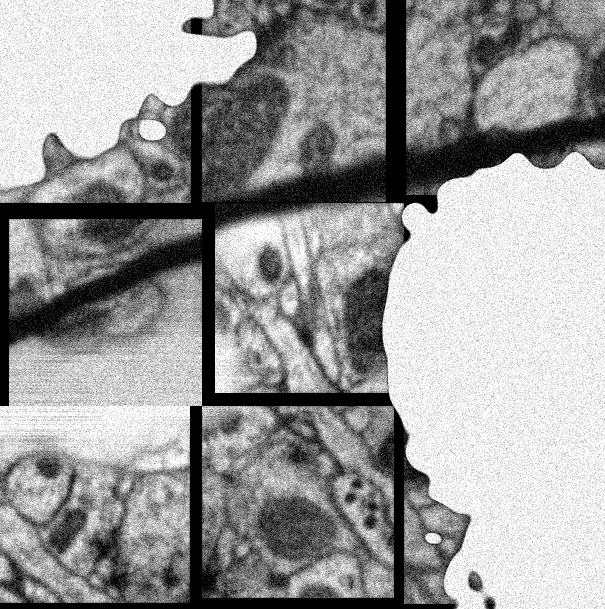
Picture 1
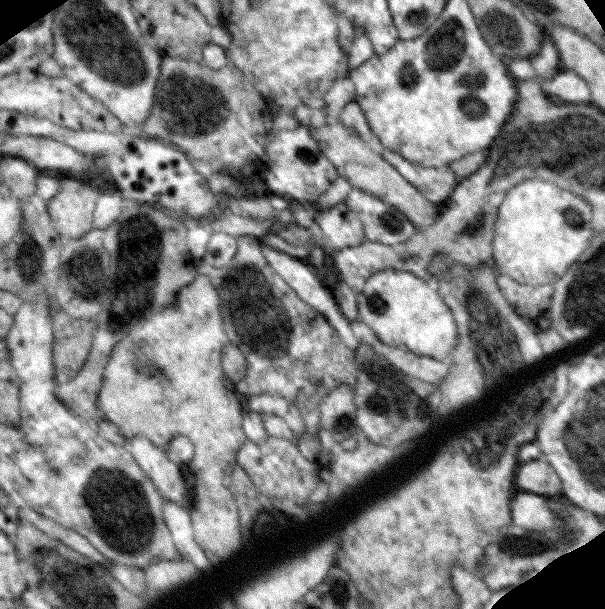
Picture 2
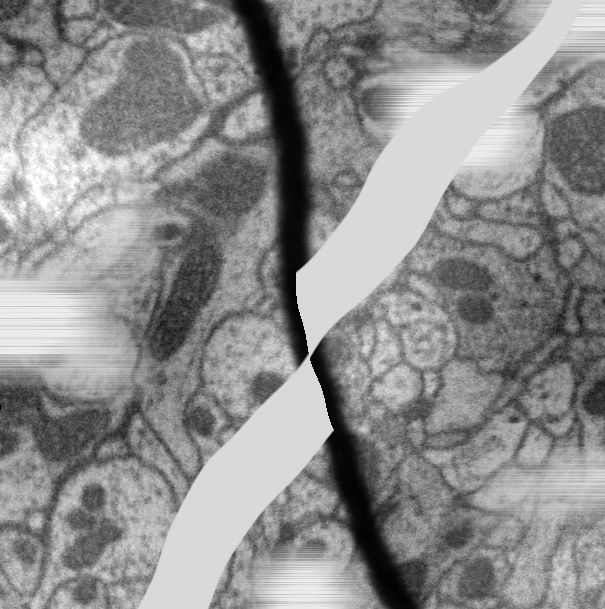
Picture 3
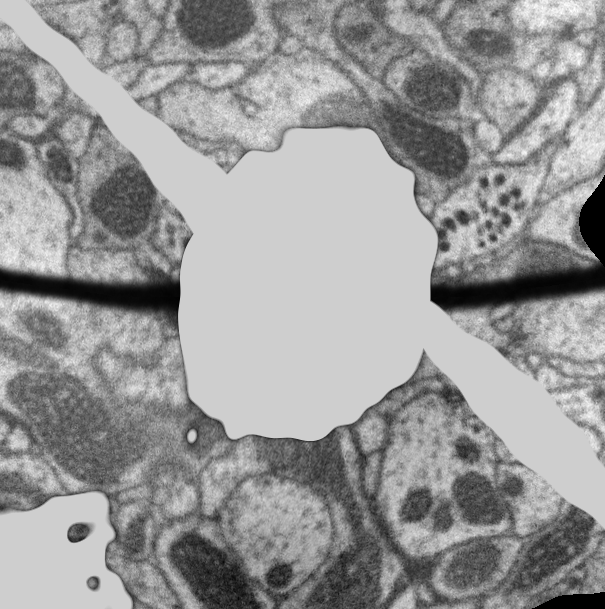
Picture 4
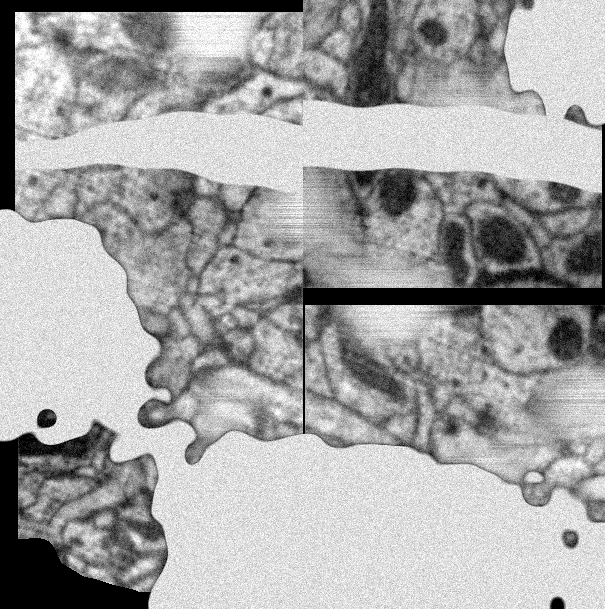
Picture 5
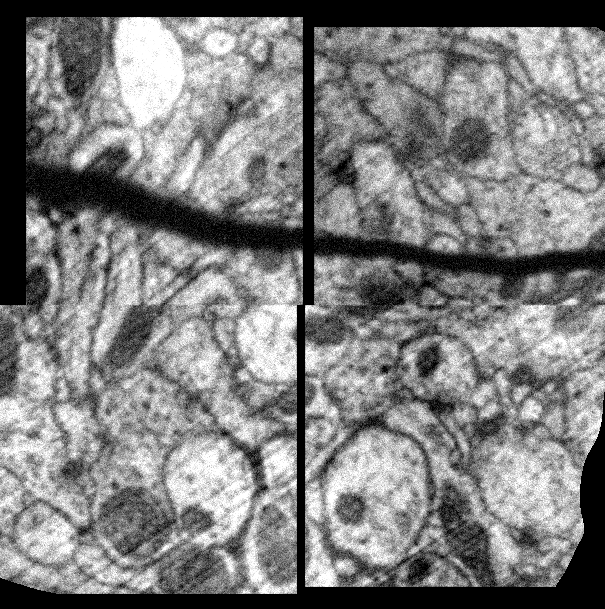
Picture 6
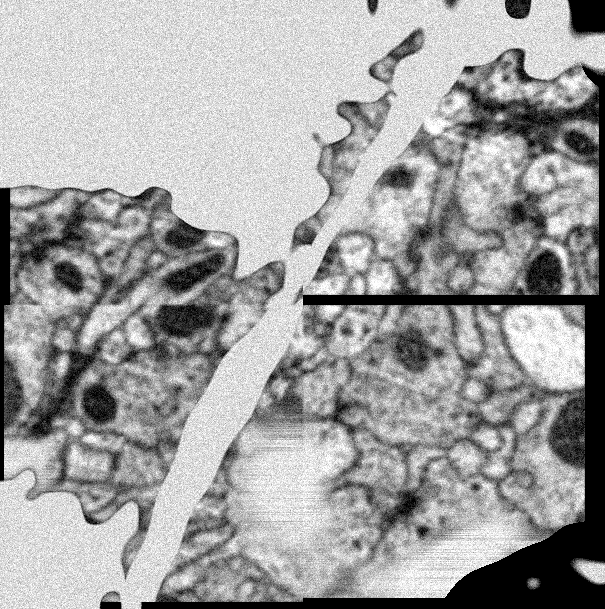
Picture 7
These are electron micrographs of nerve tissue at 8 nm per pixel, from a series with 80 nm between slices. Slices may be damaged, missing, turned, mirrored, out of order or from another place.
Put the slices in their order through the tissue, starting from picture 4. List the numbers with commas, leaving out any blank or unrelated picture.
4, 2, 1, 3, 7, 6, 5

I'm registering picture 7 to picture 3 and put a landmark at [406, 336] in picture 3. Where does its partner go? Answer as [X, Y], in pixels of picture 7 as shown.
[342, 314]

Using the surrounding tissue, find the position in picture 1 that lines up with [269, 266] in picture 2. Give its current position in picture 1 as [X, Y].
[337, 350]

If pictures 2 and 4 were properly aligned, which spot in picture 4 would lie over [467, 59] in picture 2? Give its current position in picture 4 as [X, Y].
[465, 509]

